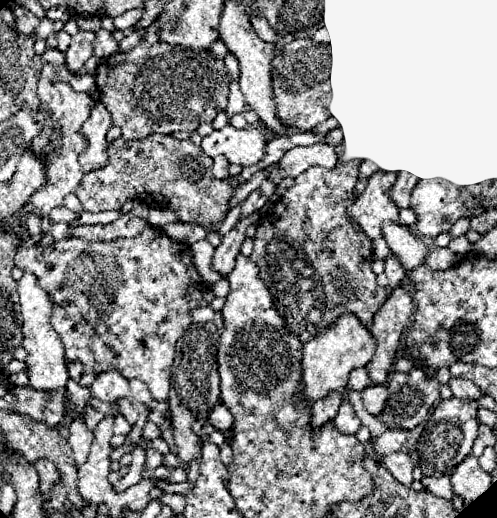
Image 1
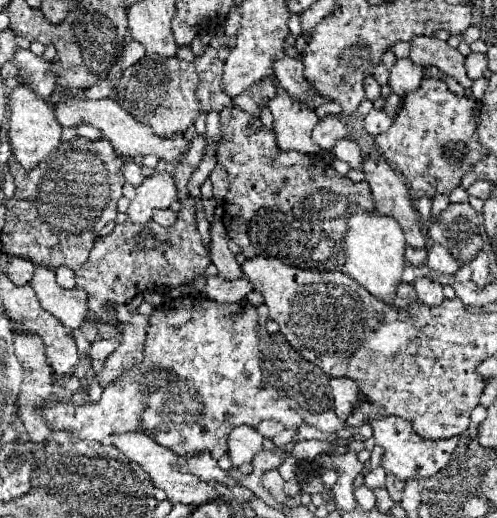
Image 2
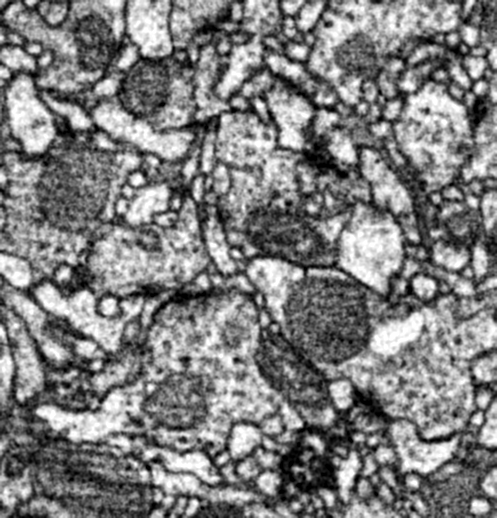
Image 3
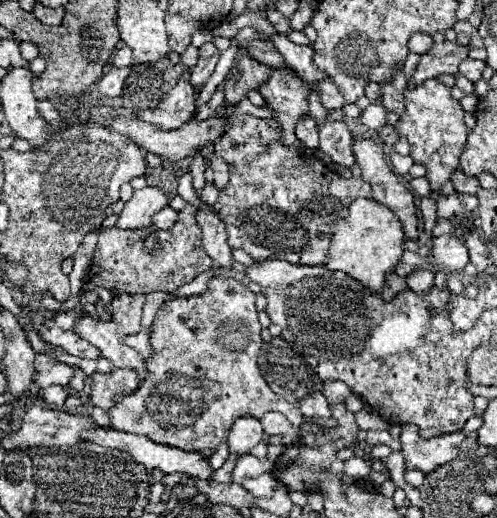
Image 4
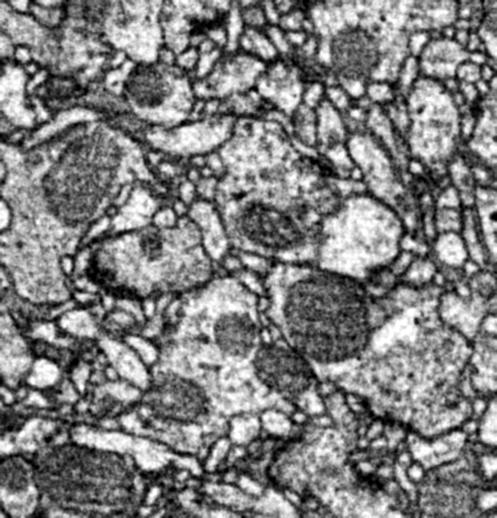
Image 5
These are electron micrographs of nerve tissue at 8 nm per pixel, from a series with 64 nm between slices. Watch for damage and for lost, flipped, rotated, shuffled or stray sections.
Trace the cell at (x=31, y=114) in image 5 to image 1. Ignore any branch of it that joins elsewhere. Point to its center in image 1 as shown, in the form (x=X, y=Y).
(x=192, y=20)

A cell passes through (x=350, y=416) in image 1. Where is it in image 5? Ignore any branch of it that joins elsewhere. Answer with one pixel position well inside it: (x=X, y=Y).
(x=422, y=273)

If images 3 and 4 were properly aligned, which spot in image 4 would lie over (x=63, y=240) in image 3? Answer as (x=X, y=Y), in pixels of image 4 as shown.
(x=63, y=240)

